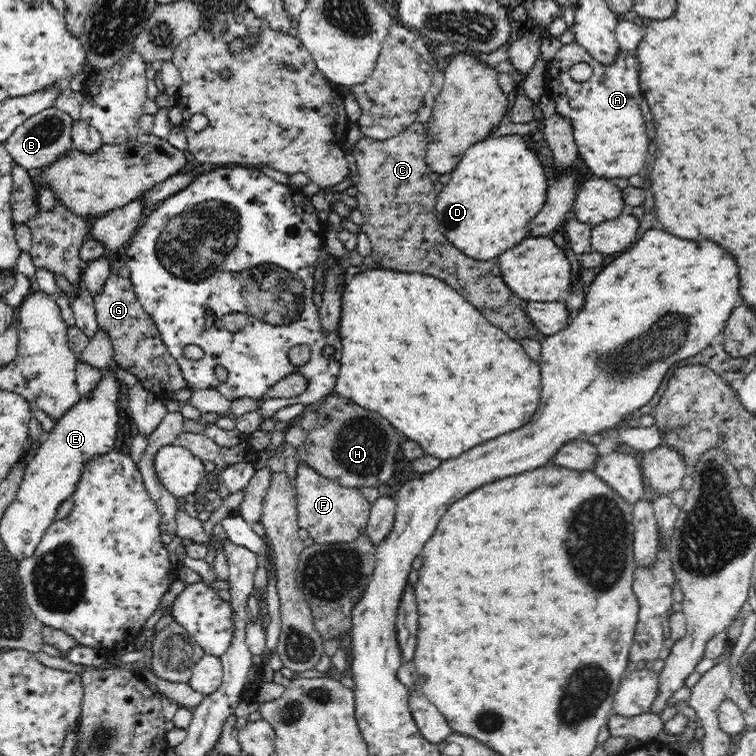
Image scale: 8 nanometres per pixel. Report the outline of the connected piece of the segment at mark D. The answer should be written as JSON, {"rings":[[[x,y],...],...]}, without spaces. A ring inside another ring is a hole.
{"rings":[[[520,135],[489,137],[468,148],[435,204],[438,228],[446,239],[474,259],[493,259],[531,237],[529,224],[542,210],[549,174]]]}

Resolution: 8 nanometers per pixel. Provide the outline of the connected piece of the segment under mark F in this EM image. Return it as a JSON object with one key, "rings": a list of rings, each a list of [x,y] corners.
{"rings":[[[308,463],[297,464],[295,479],[293,488],[297,498],[297,521],[304,530],[308,530],[314,543],[352,542],[366,533],[371,504],[362,495],[361,488],[342,486],[324,477]]]}

